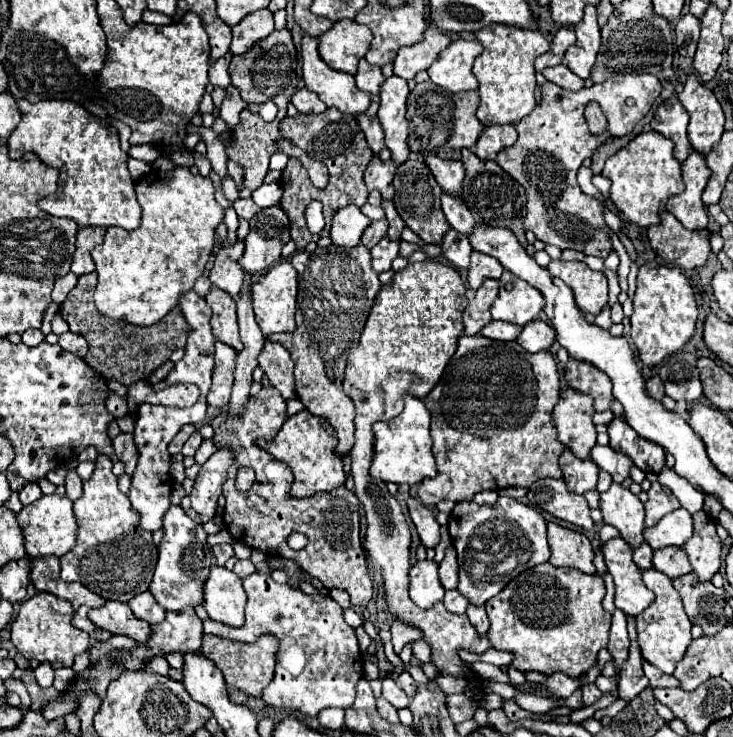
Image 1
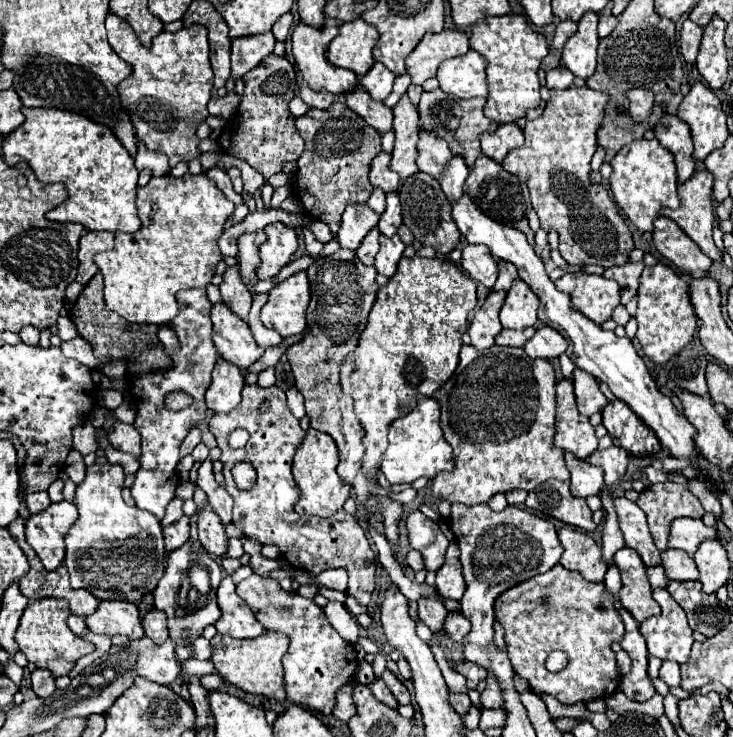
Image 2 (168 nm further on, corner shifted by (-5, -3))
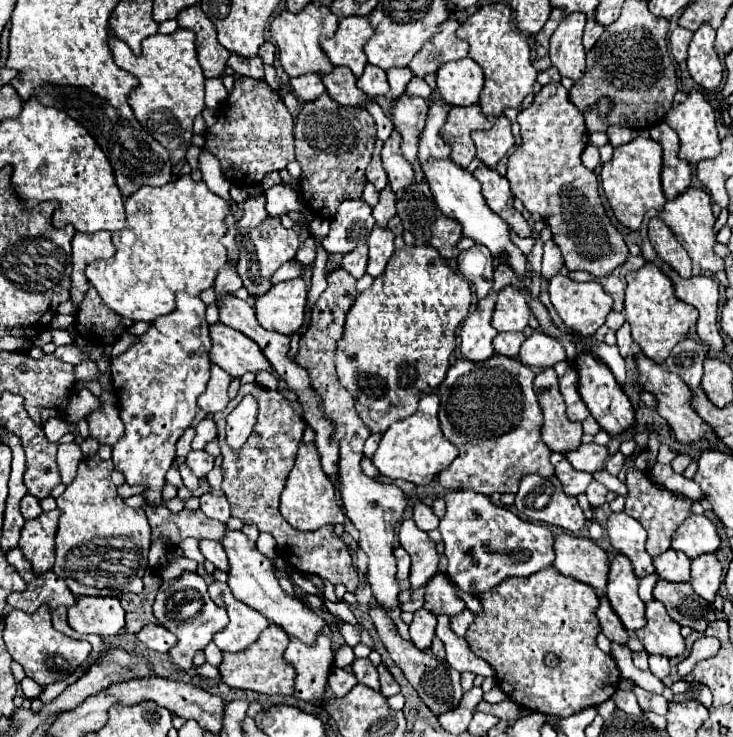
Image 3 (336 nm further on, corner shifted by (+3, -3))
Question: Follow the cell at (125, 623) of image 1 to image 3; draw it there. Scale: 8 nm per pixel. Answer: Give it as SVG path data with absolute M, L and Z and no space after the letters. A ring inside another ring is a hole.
M78 598L78 604L68 608L68 624L80 634L116 636L124 630L124 608L118 598Z

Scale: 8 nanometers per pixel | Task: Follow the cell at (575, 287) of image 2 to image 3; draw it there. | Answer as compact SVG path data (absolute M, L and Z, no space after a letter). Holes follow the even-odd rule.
M558 274L558 276L554 276L550 280L548 294L550 294L550 302L556 308L562 322L570 330L574 330L574 332L578 332L582 336L592 336L604 324L606 314L612 310L612 296L606 294L598 282L584 282L582 284L582 282L570 280L568 276Z

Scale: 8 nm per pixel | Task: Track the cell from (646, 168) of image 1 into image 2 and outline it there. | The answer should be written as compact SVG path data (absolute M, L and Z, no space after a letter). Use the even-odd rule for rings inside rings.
M654 138L654 140L636 140L628 146L624 146L612 164L612 176L610 176L610 190L616 200L616 204L624 210L626 218L638 228L652 232L654 220L658 216L658 210L668 206L676 208L680 204L678 200L678 178L676 178L676 166L672 154Z

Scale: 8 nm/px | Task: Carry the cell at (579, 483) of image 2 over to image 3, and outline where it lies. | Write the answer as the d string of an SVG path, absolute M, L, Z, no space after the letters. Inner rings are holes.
M552 452L552 466L556 468L556 476L562 482L562 488L568 496L578 496L582 492L586 492L588 484L592 482L592 474L590 472L580 472L574 470L572 464L566 460L564 454L560 452Z

